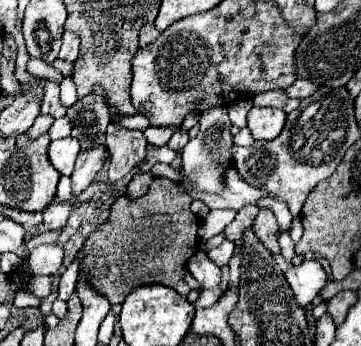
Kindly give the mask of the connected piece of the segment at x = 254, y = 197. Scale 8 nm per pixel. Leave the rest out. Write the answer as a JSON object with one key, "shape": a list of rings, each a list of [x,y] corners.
{"shape":[[[230,168],[226,176],[228,176],[228,188],[224,188],[220,196],[212,196],[206,192],[188,192],[188,194],[196,200],[202,200],[208,208],[232,208],[236,212],[248,204],[256,204],[260,198],[266,196],[264,190],[246,184],[236,172],[236,168]]]}

